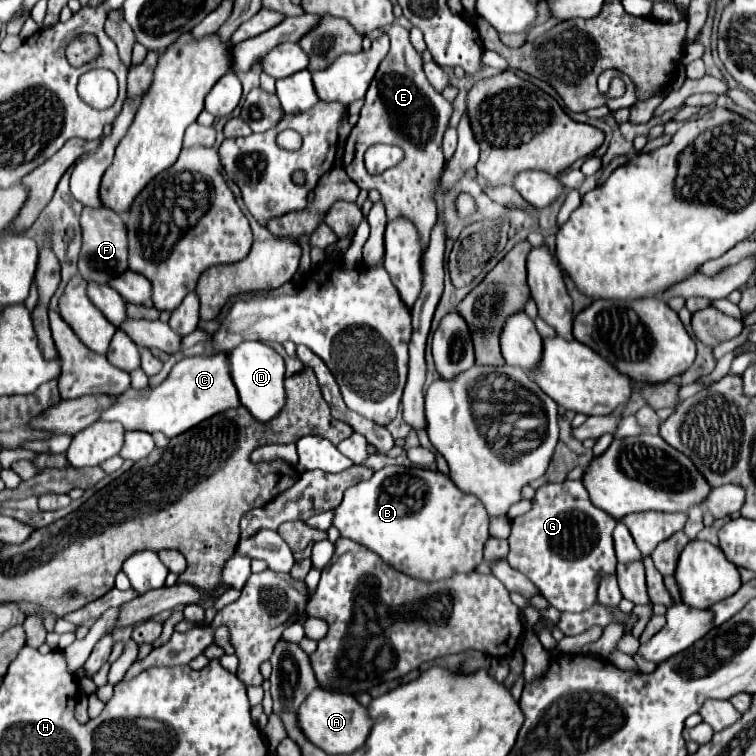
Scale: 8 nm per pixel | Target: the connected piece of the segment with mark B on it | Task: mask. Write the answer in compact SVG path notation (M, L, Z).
M384 466L370 480L348 488L340 506L334 508L332 520L332 526L338 528L340 536L376 552L388 566L412 578L426 580L428 584L452 578L454 574L474 572L482 562L482 548L490 538L488 524L490 516L476 496L464 494L446 474L438 470L414 466Z

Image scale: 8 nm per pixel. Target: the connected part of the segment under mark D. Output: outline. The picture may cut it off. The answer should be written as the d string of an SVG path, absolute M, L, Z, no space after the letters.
M242 342L230 352L230 370L232 380L238 388L238 396L244 408L252 414L258 422L268 422L282 412L286 404L286 390L284 390L284 360L276 354L270 346L262 342Z

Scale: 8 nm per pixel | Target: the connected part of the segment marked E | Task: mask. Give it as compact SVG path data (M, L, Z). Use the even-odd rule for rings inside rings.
M392 24L388 30L392 48L382 60L360 112L360 120L346 140L344 150L344 170L352 182L362 190L378 190L386 206L388 220L398 220L398 216L408 216L416 230L420 232L420 244L428 248L430 232L437 221L434 204L434 186L440 170L444 167L442 154L442 134L452 116L452 104L436 92L422 70L422 56L414 50L408 40L408 32ZM372 144L394 144L404 150L404 160L396 166L384 170L382 174L368 174L364 168L364 152Z

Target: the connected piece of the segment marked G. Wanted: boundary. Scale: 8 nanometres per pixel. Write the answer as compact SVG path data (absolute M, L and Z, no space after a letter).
M580 480L544 484L536 490L532 510L512 520L508 564L526 574L556 610L584 612L596 602L600 580L616 574L614 528L616 520L592 506Z

